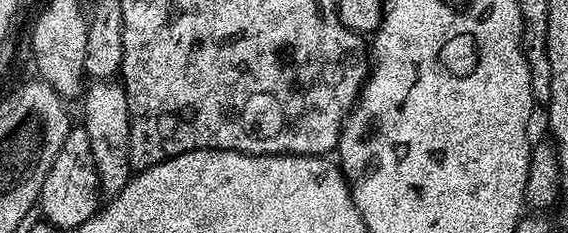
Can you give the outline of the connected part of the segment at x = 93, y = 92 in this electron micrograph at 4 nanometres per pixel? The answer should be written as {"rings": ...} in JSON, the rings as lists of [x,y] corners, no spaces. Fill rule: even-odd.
{"rings":[[[94,81],[85,88],[80,102],[83,111],[80,123],[88,133],[92,157],[98,170],[98,186],[103,196],[113,197],[120,194],[132,177],[130,110],[126,89],[118,81]]]}

